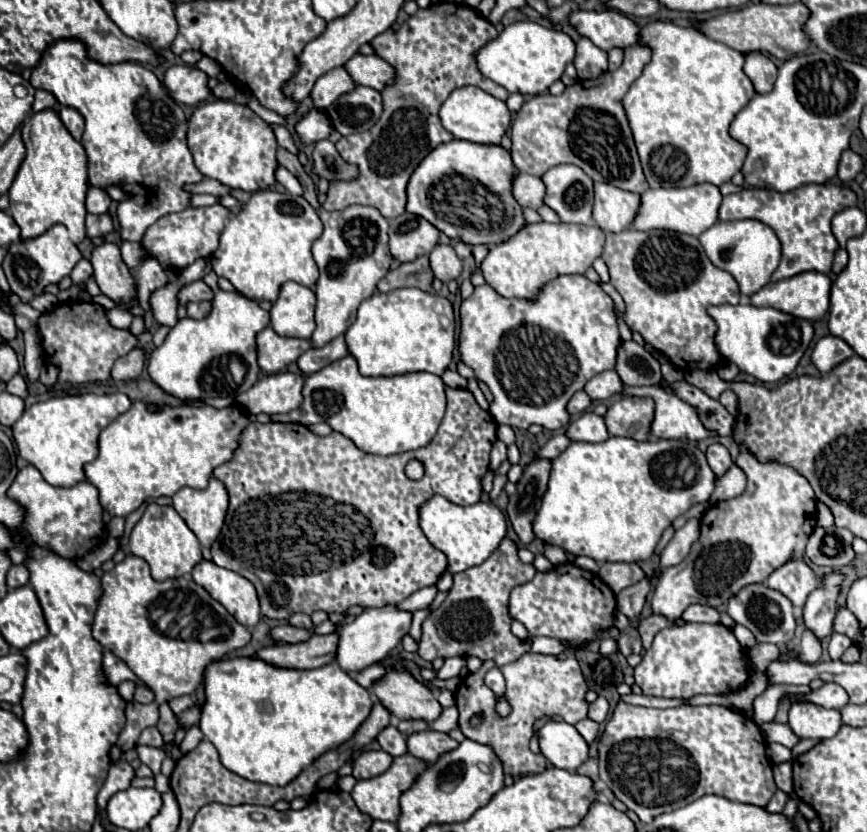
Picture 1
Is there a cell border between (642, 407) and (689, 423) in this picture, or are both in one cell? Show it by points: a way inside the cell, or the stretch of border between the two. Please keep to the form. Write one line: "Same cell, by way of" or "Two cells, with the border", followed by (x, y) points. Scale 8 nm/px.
Two cells, with the border (641, 396), (650, 396), (651, 398), (655, 399), (656, 410), (654, 411), (654, 420), (651, 422), (650, 425), (650, 437)

